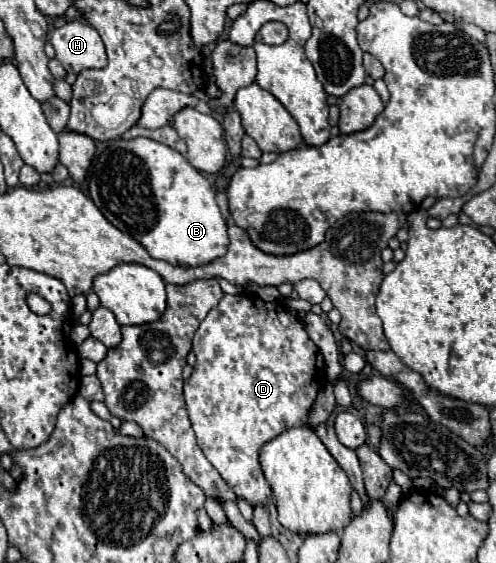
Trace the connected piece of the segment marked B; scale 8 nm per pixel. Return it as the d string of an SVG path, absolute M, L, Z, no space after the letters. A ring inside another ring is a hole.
M119 138L109 142L89 168L89 194L101 214L113 226L129 232L137 242L141 242L153 258L195 268L227 254L227 224L217 206L213 187L205 175L199 174L177 150L161 142L149 138Z

